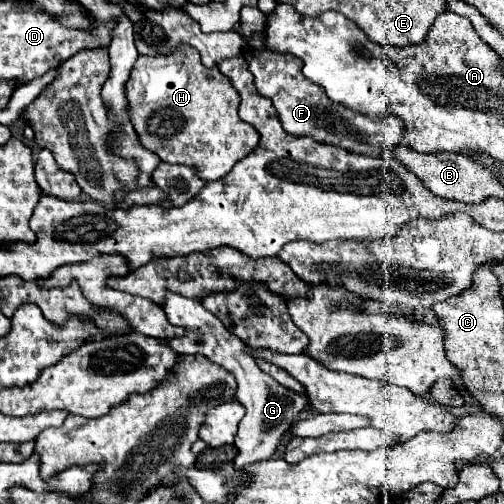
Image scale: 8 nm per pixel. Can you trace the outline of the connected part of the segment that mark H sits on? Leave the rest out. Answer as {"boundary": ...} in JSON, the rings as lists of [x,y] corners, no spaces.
{"boundary":[[[177,47],[177,51],[173,51],[171,55],[139,55],[135,67],[131,69],[131,79],[125,83],[125,95],[129,103],[131,123],[135,125],[135,131],[139,131],[143,147],[155,151],[165,163],[197,167],[199,177],[205,181],[225,177],[237,161],[245,159],[259,145],[259,133],[239,119],[239,93],[235,91],[235,87],[225,75],[219,73],[217,67],[203,67],[199,53],[191,47]]]}

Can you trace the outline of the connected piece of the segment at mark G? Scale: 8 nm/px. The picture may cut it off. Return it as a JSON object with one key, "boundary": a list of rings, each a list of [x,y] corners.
{"boundary":[[[169,293],[165,299],[163,311],[171,325],[185,329],[183,337],[165,339],[167,343],[171,343],[173,351],[179,351],[179,355],[201,353],[209,361],[225,367],[237,379],[239,387],[237,387],[235,397],[247,409],[247,413],[243,417],[243,421],[239,423],[239,433],[235,437],[235,447],[239,449],[239,455],[235,457],[235,467],[241,469],[249,463],[271,459],[279,445],[279,439],[285,435],[285,431],[289,431],[289,427],[299,419],[301,411],[309,403],[307,397],[303,393],[295,393],[295,391],[279,385],[273,377],[263,373],[257,367],[255,359],[245,351],[245,343],[241,339],[237,339],[231,331],[227,331],[223,327],[223,323],[213,313],[209,313],[205,307],[201,307],[201,303],[197,299],[187,299],[183,295]]]}

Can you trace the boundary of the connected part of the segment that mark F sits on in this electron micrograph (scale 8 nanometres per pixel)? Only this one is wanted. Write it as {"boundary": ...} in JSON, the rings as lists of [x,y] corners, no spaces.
{"boundary":[[[255,49],[247,51],[245,57],[249,61],[249,71],[253,73],[257,93],[261,97],[271,99],[277,117],[289,135],[311,137],[319,143],[343,147],[345,151],[369,157],[391,157],[389,151],[401,145],[403,123],[399,123],[399,119],[395,117],[367,119],[367,115],[359,115],[349,107],[339,107],[337,103],[331,103],[331,99],[323,95],[323,89],[319,85],[303,77],[301,73],[303,61],[299,57],[289,53],[279,55],[277,51],[255,51]]]}

